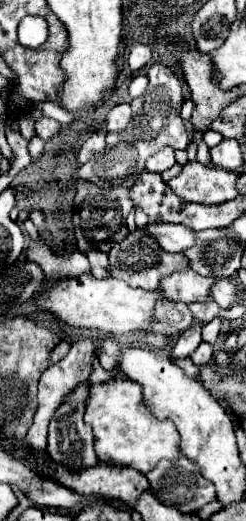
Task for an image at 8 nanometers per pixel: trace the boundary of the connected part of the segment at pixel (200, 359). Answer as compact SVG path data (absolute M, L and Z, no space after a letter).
M201 343L195 351L193 351L193 355L189 355L191 357L191 361L195 363L195 365L199 365L199 367L203 367L203 365L207 365L207 363L211 363L213 361L213 345L209 345L209 343Z

